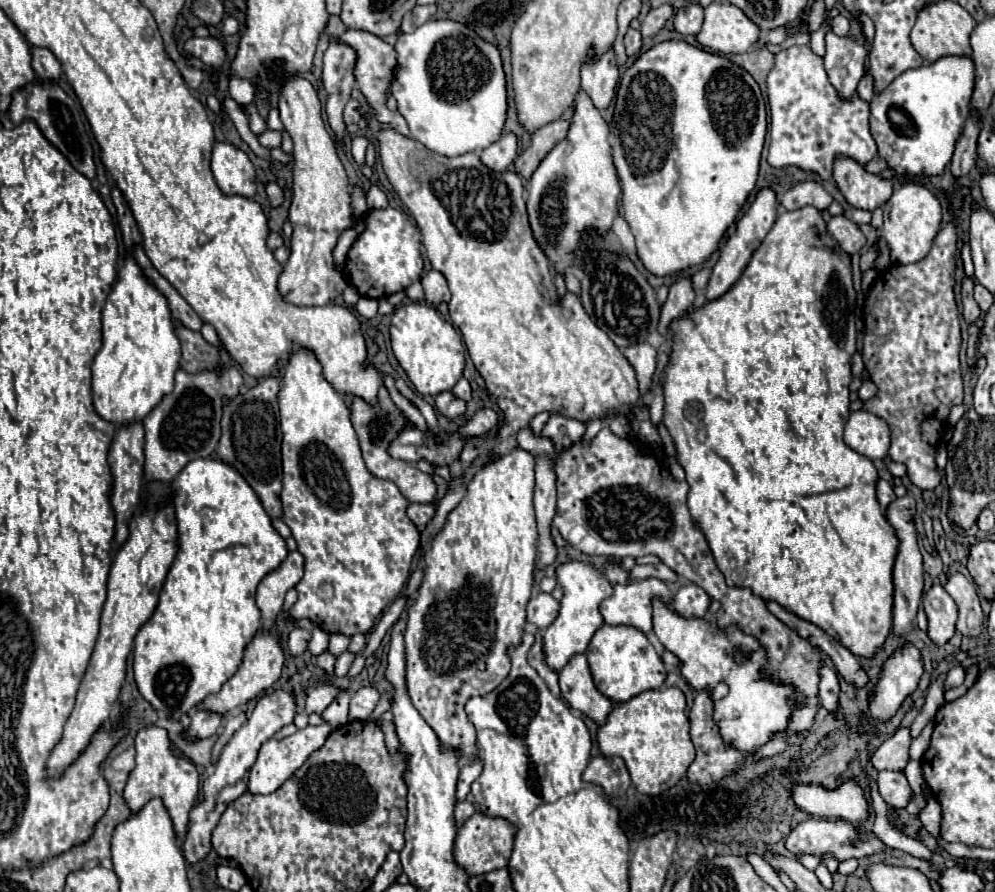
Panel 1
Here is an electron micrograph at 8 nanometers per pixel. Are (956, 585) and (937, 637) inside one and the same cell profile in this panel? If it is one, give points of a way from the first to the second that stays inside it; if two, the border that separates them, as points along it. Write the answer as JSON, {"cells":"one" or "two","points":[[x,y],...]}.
{"cells":"two","points":[[943,583],[944,589],[949,593],[949,596],[953,598],[955,604],[958,606],[958,620],[956,623],[956,630]]}

